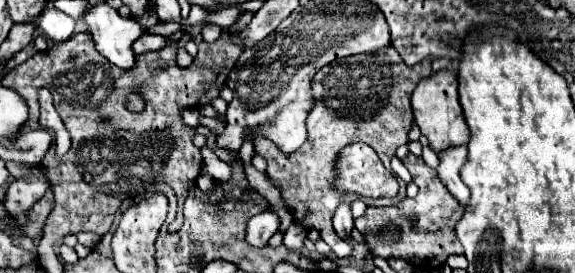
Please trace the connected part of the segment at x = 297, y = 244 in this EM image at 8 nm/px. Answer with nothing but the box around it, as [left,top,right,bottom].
[283,224,305,252]

